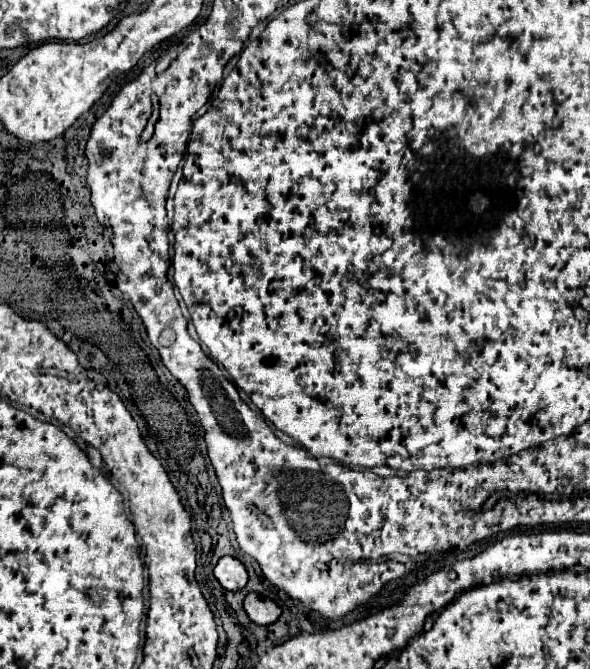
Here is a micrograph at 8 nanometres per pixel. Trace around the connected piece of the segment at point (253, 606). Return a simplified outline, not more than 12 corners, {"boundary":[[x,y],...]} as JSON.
{"boundary":[[255,592],[245,598],[247,616],[259,624],[273,624],[281,608]]}

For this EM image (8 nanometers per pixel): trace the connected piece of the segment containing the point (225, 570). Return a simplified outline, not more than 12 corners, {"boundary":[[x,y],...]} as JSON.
{"boundary":[[223,556],[215,578],[225,590],[239,592],[247,570],[237,558]]}

